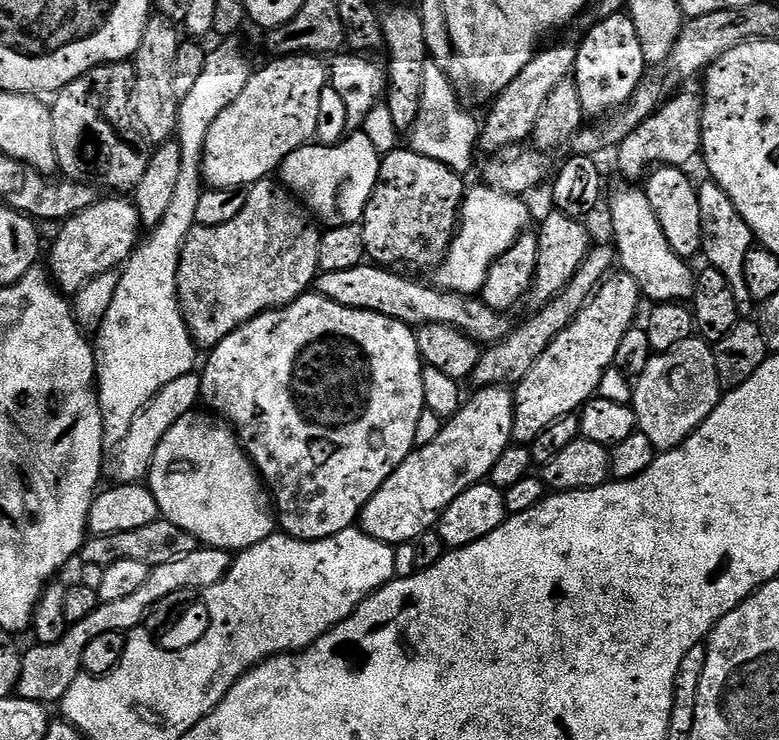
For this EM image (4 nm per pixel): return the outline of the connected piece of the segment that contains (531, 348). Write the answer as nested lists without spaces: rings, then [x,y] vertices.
[[[589,247],[582,266],[578,266],[574,278],[570,278],[570,282],[558,296],[555,296],[543,308],[535,309],[531,313],[533,316],[525,324],[520,324],[517,328],[515,325],[505,340],[487,345],[481,351],[478,366],[474,366],[474,374],[470,378],[471,383],[476,383],[477,389],[519,384],[522,378],[526,378],[530,366],[534,366],[534,362],[538,362],[538,358],[542,358],[542,350],[546,350],[546,346],[550,346],[550,342],[554,342],[554,338],[558,338],[558,334],[562,334],[562,330],[566,330],[566,326],[570,326],[572,319],[588,305],[589,300],[595,296],[596,289],[604,283],[617,264],[618,253],[615,247]]]

